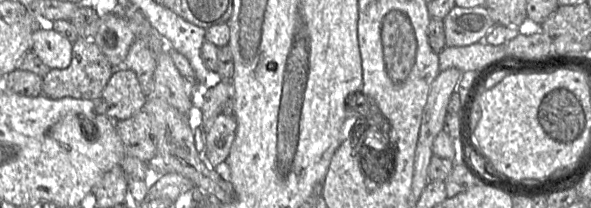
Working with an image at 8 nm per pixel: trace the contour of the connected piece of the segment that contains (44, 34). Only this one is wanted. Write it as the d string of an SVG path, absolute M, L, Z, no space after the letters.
M54 29L34 31L31 50L50 69L65 69L72 60L72 43Z

